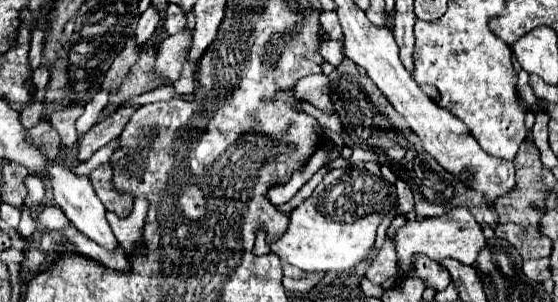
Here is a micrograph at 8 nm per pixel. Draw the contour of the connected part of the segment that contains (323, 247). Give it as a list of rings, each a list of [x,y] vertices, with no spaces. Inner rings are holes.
[[[355,162],[347,168],[331,170],[313,194],[291,212],[289,226],[279,240],[267,242],[265,232],[257,232],[253,254],[277,254],[283,262],[303,272],[349,272],[371,250],[379,222],[395,204],[395,186],[381,176],[379,164]]]

